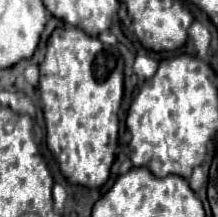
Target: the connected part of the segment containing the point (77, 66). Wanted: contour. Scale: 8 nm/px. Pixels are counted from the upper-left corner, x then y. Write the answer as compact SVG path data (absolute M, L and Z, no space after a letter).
M56 28L48 40L46 58L40 64L38 92L46 120L46 146L50 152L60 152L58 164L62 174L80 186L102 186L110 176L114 162L114 148L118 140L118 110L124 94L124 62L114 46L102 44L98 38L88 36L80 28Z

